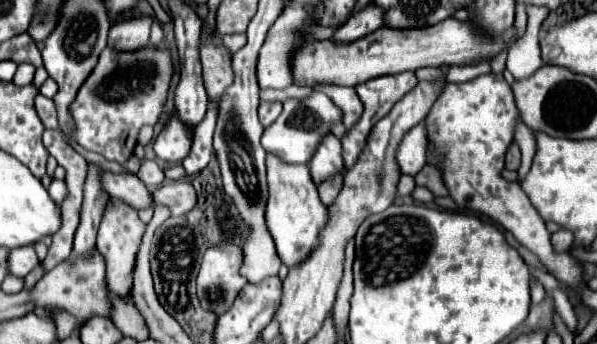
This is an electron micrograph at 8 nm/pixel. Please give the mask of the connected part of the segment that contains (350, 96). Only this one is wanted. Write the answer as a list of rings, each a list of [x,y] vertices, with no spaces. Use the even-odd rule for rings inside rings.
[[[321,85],[321,87],[315,87],[315,89],[329,95],[333,99],[333,103],[343,109],[343,123],[345,123],[347,129],[351,129],[359,121],[359,117],[363,113],[363,105],[361,105],[361,99],[357,97],[353,87]]]

